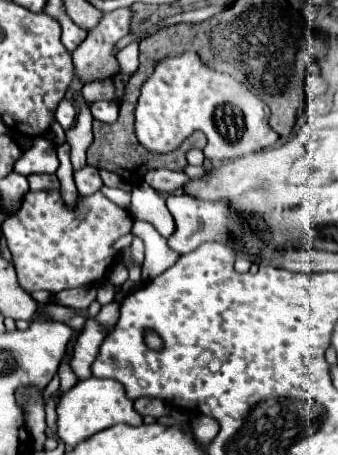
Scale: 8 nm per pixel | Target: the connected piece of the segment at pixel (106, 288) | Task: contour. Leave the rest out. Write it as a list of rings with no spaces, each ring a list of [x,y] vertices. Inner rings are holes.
[[[106,281],[98,287],[98,303],[106,305],[106,303],[112,303],[112,301],[114,301],[114,285]]]

